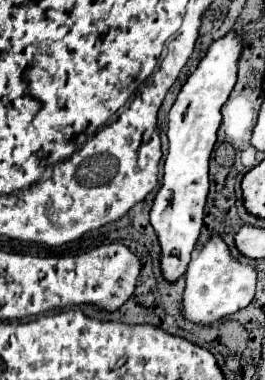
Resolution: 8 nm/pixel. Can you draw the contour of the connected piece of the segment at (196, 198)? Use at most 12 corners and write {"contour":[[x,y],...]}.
{"contour":[[242,35],[216,39],[168,115],[150,223],[166,281],[202,229]]}

